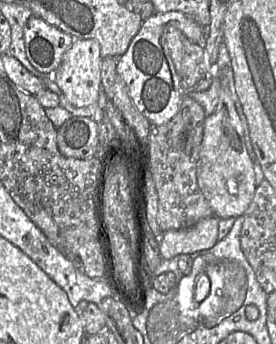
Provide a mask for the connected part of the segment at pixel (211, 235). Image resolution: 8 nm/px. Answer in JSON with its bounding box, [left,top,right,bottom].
[159,216,219,259]

